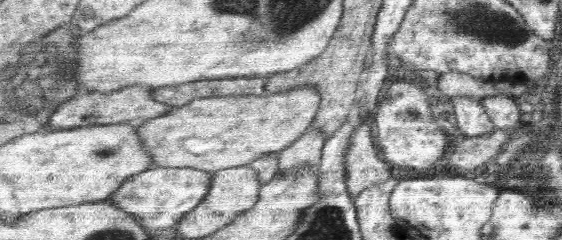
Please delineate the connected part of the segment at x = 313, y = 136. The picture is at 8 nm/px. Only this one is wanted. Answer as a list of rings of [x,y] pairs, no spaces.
[[[307,130],[296,138],[287,148],[279,151],[278,170],[303,168],[303,166],[318,166],[320,156],[327,138],[319,131]]]

